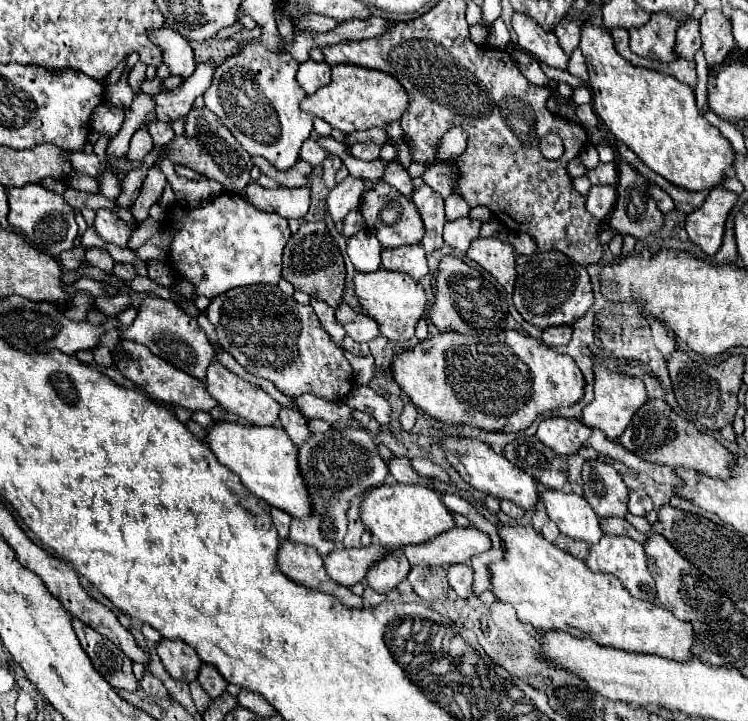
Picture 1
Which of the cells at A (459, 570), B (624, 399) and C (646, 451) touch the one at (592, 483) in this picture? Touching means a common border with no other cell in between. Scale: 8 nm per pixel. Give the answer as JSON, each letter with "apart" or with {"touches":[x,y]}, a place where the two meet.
{"A":"apart","B":"apart","C":"apart"}

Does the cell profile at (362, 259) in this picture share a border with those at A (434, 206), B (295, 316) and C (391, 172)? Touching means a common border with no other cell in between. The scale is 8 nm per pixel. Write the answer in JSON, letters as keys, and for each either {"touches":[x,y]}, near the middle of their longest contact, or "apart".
{"A":"apart","B":"apart","C":"apart"}

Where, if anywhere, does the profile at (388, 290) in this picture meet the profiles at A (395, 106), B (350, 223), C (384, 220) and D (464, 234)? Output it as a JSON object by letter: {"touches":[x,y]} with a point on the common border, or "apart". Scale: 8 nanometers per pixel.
{"A":"apart","B":"apart","C":"apart","D":"apart"}

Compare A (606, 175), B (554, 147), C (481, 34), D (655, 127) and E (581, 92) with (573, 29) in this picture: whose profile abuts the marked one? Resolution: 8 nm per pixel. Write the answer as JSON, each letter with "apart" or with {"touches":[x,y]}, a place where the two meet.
{"A":"apart","B":"apart","C":"apart","D":{"touches":[580,33]},"E":"apart"}

